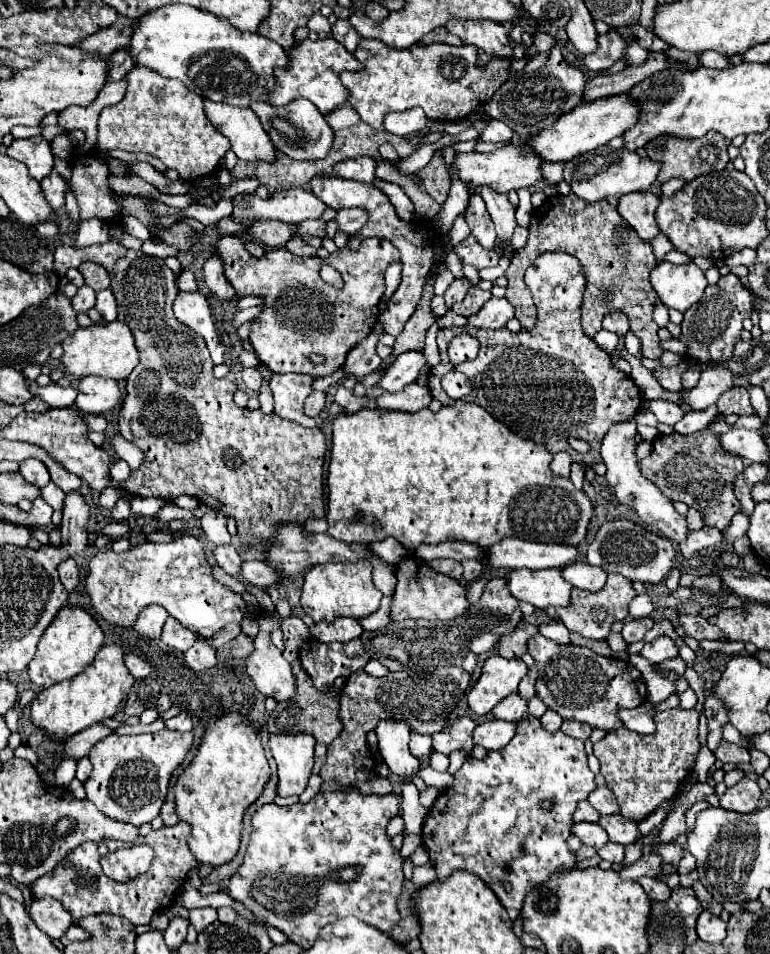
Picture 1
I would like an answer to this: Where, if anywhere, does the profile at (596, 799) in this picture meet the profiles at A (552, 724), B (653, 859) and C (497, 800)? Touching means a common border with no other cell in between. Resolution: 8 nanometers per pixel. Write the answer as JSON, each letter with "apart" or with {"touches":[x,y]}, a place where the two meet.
{"A":"apart","B":"apart","C":{"touches":[590,792]}}

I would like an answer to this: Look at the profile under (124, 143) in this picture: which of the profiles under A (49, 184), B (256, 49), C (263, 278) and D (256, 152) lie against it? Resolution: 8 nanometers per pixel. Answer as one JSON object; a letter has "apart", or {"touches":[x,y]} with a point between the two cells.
{"A":"apart","B":{"touches":[173,78]},"C":"apart","D":{"touches":[215,127]}}

